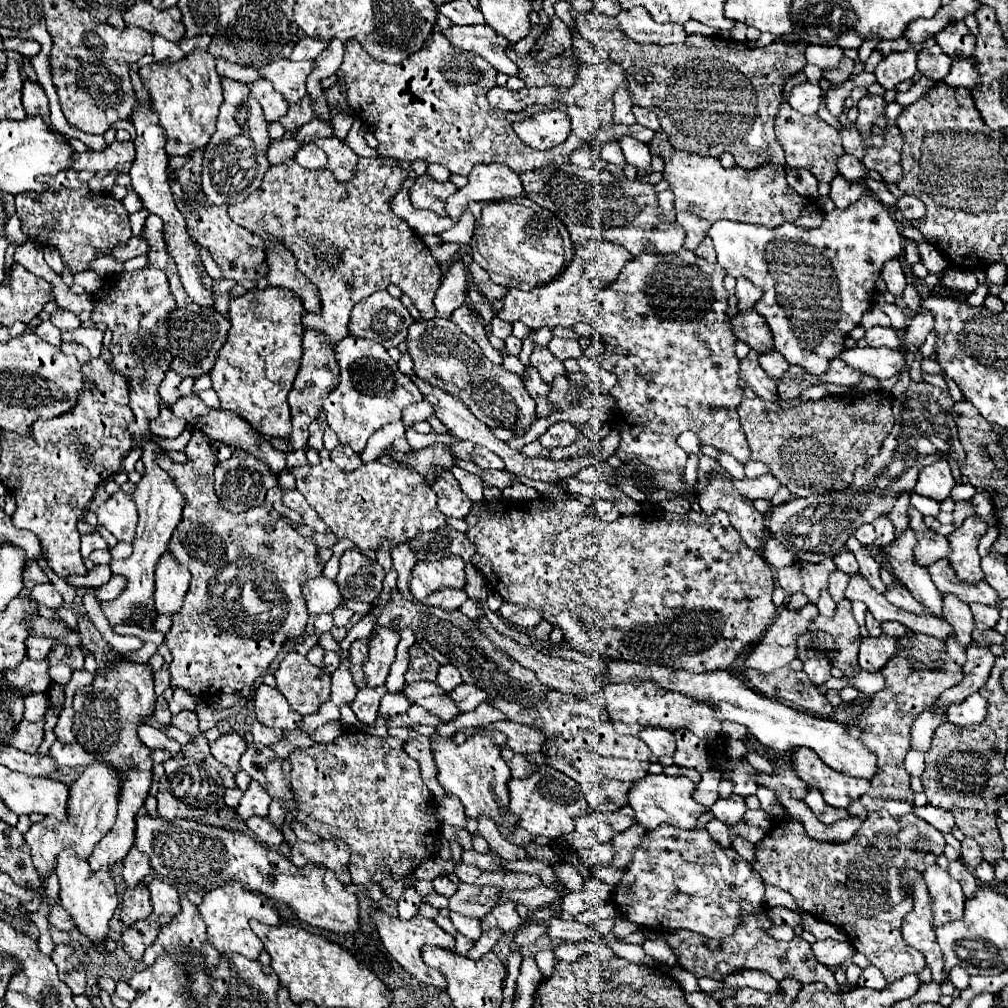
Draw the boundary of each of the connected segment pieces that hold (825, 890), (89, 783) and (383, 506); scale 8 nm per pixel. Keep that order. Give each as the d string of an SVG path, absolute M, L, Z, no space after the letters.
M881 809L871 813L859 831L845 843L811 839L803 825L789 817L789 825L785 825L785 829L773 829L767 837L755 843L755 859L751 861L751 867L765 883L791 893L799 909L841 927L851 945L863 953L871 965L881 969L887 983L893 983L907 973L923 971L925 957L917 949L905 945L901 937L901 921L905 913L913 909L913 903L903 903L903 897L909 899L909 887L905 887L903 877L899 877L901 867L891 867L891 871L889 867L883 867L883 841L889 837L899 839L913 851L943 855L945 839L941 831L933 829L913 813L891 817Z
M95 761L93 765L89 765L81 773L81 777L71 787L67 819L65 821L43 819L43 821L33 823L29 827L29 831L23 837L25 837L25 841L27 841L29 849L31 849L33 863L35 863L35 867L41 873L43 879L49 877L51 869L55 867L57 853L61 849L71 847L71 849L75 849L75 853L79 857L89 857L91 855L97 841L101 841L101 837L113 827L115 815L117 815L119 787L121 787L121 777L109 765L105 765L103 761Z
M321 459L319 465L305 465L293 469L293 475L297 479L297 491L309 501L309 505L317 511L317 515L325 521L325 525L341 539L349 539L355 543L357 549L381 549L381 541L387 539L391 549L397 547L405 539L413 539L421 531L435 531L445 525L445 515L437 509L437 495L431 487L423 483L423 477L419 477L415 471L409 469L397 469L391 465L383 465L379 461L373 461L369 465L361 465L355 471L343 471L339 469L331 459Z

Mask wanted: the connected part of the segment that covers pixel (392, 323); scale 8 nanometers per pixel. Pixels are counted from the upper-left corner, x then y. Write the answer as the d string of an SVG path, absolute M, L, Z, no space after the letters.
M377 291L353 307L349 333L373 339L385 349L391 349L407 339L411 323L413 317L399 299L391 297L387 291Z

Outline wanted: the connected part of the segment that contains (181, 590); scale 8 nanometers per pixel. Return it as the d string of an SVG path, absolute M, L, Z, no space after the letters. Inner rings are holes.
M169 551L159 559L155 571L155 607L159 615L175 615L181 611L181 601L189 589L191 573L177 563Z

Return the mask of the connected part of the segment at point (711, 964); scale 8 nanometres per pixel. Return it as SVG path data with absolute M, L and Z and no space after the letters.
M763 911L763 913L745 915L743 923L737 927L737 931L727 939L710 939L691 931L671 931L667 932L665 936L673 952L677 955L677 959L679 959L679 965L683 969L687 969L689 973L693 973L695 977L711 977L711 979L721 981L723 977L727 977L727 973L735 973L741 969L759 969L759 971L769 973L777 981L781 977L795 977L801 983L821 981L833 993L839 993L839 985L833 977L833 971L829 967L813 961L811 945L803 939L793 939L789 943L777 941L777 939L767 935L767 929L771 925L773 923L769 921L767 913Z

